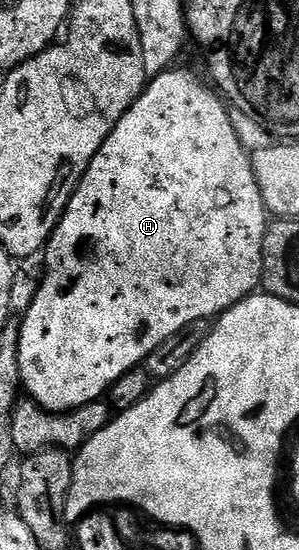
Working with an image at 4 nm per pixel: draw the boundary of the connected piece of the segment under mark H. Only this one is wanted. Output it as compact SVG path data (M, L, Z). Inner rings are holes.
M168 69L151 79L136 103L125 112L122 120L118 120L114 132L110 132L102 148L98 148L90 168L85 172L80 186L68 202L64 215L60 217L59 224L48 237L48 244L42 251L44 279L40 282L40 291L33 296L24 314L24 323L20 326L18 336L17 360L20 365L20 381L26 394L28 390L27 397L38 403L43 410L64 414L68 410L77 410L91 402L101 401L112 386L122 380L122 376L126 376L126 372L147 363L150 352L154 352L158 344L166 344L174 332L182 332L182 328L190 324L225 314L234 304L257 293L261 285L264 277L262 248L264 233L270 225L270 215L264 209L262 192L254 176L249 151L244 151L240 143L240 134L228 115L229 107L225 99L207 81L200 82L198 75L178 69Z

